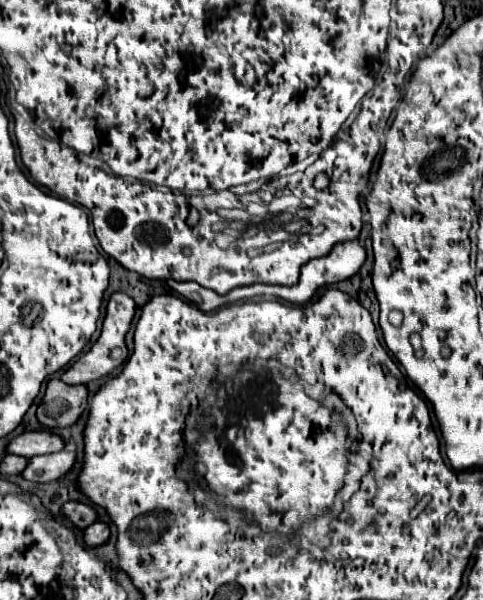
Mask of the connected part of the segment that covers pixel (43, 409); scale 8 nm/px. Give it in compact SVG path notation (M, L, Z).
M51 378L37 408L37 418L47 428L67 428L81 418L87 402L89 390L85 384L71 386L59 378Z

